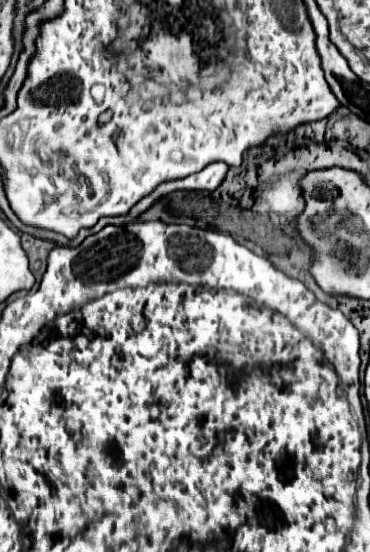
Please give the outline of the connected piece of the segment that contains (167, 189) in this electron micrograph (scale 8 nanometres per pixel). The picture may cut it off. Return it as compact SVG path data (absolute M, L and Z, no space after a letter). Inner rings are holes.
M211 163L207 165L205 169L201 169L199 173L191 175L191 177L183 177L183 179L175 179L175 181L163 181L163 185L159 185L157 189L153 189L149 193L149 197L143 197L141 203L135 203L135 207L127 213L127 215L121 215L121 217L103 217L97 221L95 227L91 229L81 229L75 239L71 239L71 247L77 247L87 235L93 235L93 233L99 233L105 225L125 225L129 221L135 221L145 209L149 209L159 197L167 195L167 193L173 193L173 191L181 191L181 189L187 189L187 191L215 191L225 173L227 173L227 165L223 163Z

